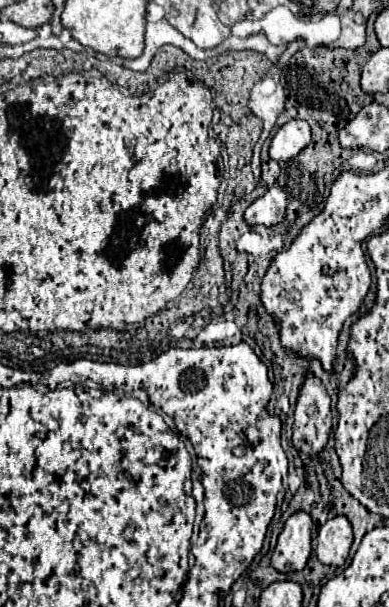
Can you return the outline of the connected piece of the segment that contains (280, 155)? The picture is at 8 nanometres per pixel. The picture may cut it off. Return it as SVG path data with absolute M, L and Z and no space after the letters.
M304 120L286 122L272 138L270 158L276 162L288 162L296 158L310 144L310 126Z

